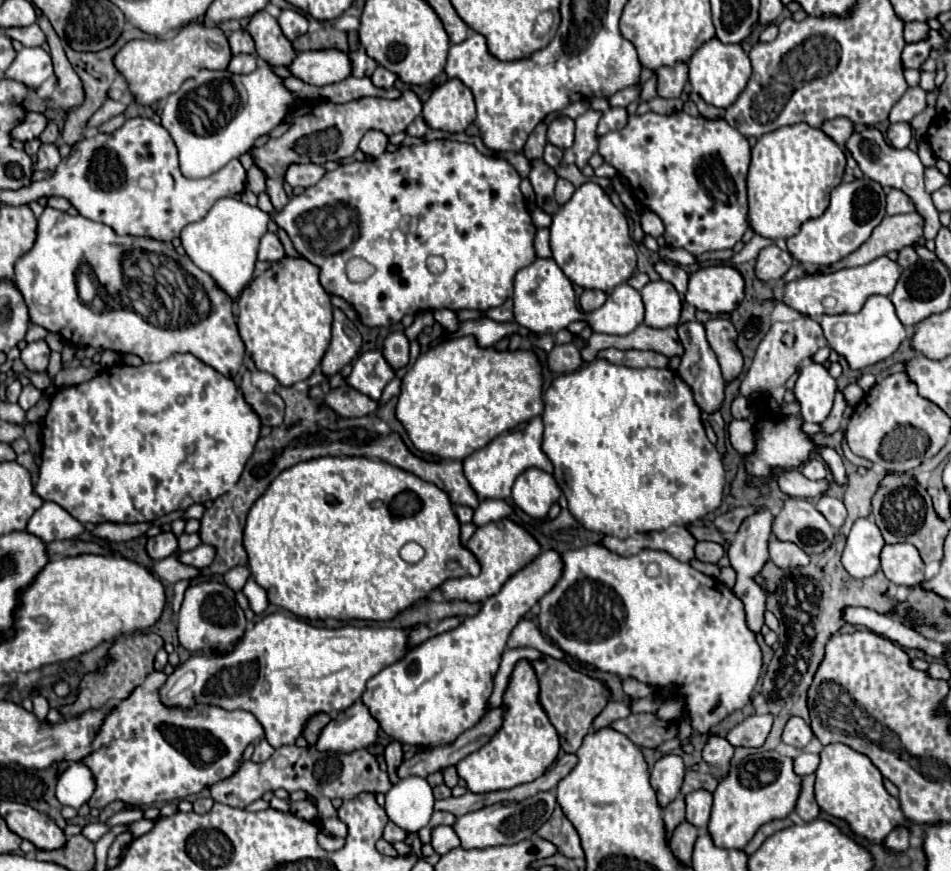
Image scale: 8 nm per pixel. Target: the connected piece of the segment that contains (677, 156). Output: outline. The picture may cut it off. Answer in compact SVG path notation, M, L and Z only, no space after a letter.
M654 112L642 116L630 116L628 126L616 132L600 136L598 152L612 164L618 174L626 176L632 194L638 202L654 210L666 226L664 240L668 246L686 248L694 256L708 250L734 248L748 230L748 196L746 196L746 174L750 166L750 144L736 128L726 120L706 120L694 118L686 112L676 112L670 116L660 116Z

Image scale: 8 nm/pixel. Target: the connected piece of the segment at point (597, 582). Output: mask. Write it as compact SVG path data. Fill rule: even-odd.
M588 544L584 548L578 548L578 550L568 550L562 554L562 560L564 560L564 574L562 574L562 580L558 580L558 584L540 600L540 630L546 632L564 652L576 656L578 660L582 662L588 662L588 664L594 664L598 666L600 670L606 670L606 672L616 672L620 674L622 678L636 678L640 682L648 682L652 686L658 688L658 694L662 698L670 698L678 692L682 692L686 696L686 710L692 714L692 728L694 732L702 734L702 732L708 732L714 724L718 724L726 714L742 708L744 704L750 702L750 694L760 678L760 668L762 668L762 652L760 652L760 646L756 644L756 636L748 630L746 626L746 620L744 620L744 606L742 602L734 596L734 592L718 582L716 578L710 578L698 570L694 570L690 564L682 564L680 560L674 560L674 556L666 556L666 552L654 552L654 550L646 550L646 552L638 552L634 556L620 556L612 550L608 550L606 546L602 544ZM650 562L656 562L660 564L660 576L656 578L648 578L646 576L646 566Z

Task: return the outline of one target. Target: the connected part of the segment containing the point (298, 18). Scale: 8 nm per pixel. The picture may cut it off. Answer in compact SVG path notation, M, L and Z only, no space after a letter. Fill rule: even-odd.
M282 10L278 24L288 40L296 40L298 36L308 32L308 18L298 10Z

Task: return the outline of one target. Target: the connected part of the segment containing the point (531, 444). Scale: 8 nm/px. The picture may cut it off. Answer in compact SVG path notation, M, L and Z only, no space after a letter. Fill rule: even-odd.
M532 418L522 432L510 432L510 434L500 434L496 440L492 440L488 446L476 450L468 458L464 458L464 476L468 478L470 486L474 488L476 496L480 500L488 498L500 498L506 500L510 498L514 480L518 474L522 474L528 468L540 468L548 474L552 474L552 464L548 456L542 452L542 418Z

